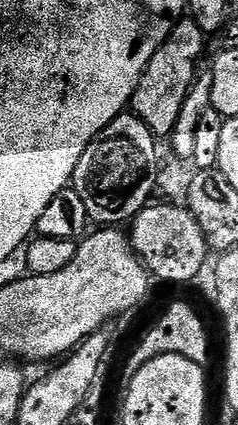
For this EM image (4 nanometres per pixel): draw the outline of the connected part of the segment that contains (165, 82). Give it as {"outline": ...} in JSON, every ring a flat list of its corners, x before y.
{"outline":[[181,17,142,72,140,83,130,103,130,110,144,121,146,128,150,128,150,132,156,135,157,139,164,140,167,134,168,137,175,135,182,104,186,104,186,96,198,73,196,65,204,54,204,38,206,32,199,24,192,21,191,17]]}

